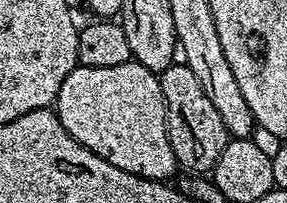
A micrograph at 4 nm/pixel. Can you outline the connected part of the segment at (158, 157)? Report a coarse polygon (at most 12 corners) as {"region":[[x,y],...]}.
{"region":[[138,63],[72,69],[64,130],[128,174],[179,167],[158,76]]}

